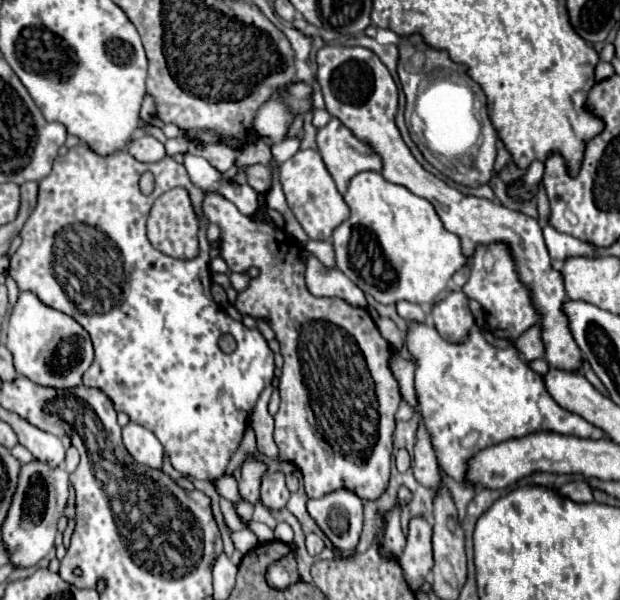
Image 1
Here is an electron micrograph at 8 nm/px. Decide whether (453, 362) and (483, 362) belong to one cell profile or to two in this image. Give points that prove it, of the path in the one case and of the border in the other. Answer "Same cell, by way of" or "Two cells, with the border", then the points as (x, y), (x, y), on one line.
Same cell, by way of (468, 364)

